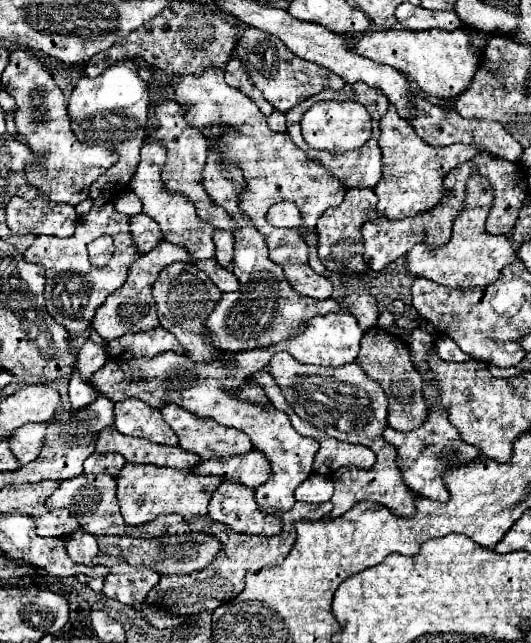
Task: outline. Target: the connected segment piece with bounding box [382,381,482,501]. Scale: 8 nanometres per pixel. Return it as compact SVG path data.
M424 381L424 393L426 393L426 405L430 409L426 423L420 429L408 431L408 433L402 433L402 431L396 431L392 427L386 427L382 435L384 435L386 443L390 443L392 447L396 447L396 451L398 451L396 465L402 471L404 483L416 495L422 495L422 497L428 497L428 499L436 499L436 501L446 501L448 499L448 491L444 487L442 473L448 467L454 467L454 465L458 467L458 465L468 463L472 459L480 459L482 455L480 455L480 451L474 445L468 445L464 441L458 441L460 435L452 427L452 423L448 423L448 413L444 413L436 405L436 393L438 393L436 383L426 383Z

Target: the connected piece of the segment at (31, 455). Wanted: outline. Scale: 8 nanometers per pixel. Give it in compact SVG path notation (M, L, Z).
M28 423L24 427L18 427L10 437L10 451L14 453L16 461L22 465L36 459L36 453L40 447L44 447L44 431L48 423Z

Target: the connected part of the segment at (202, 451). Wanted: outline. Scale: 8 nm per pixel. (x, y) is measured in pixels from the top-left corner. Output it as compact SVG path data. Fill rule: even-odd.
M164 405L162 417L166 419L166 423L174 429L174 433L180 439L180 447L184 451L196 453L202 459L220 459L220 457L234 457L234 455L246 455L246 451L252 451L252 443L248 441L248 435L238 431L238 429L228 429L222 427L218 423L214 423L212 419L198 419L192 413L188 413L182 407L176 405Z

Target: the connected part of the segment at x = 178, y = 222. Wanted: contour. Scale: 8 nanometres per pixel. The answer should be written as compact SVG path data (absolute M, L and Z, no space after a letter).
M146 143L142 147L142 153L140 153L140 165L132 177L132 181L128 183L130 191L136 193L144 205L142 213L152 217L160 229L162 229L162 235L166 241L170 243L176 243L176 245L182 245L188 249L188 253L198 261L198 259L212 259L214 257L214 243L212 243L212 233L214 233L214 227L210 223L204 223L192 203L184 197L184 195L176 195L176 193L168 193L164 187L162 187L162 181L160 181L160 169L162 169L162 163L166 161L166 149L160 145L160 143Z

